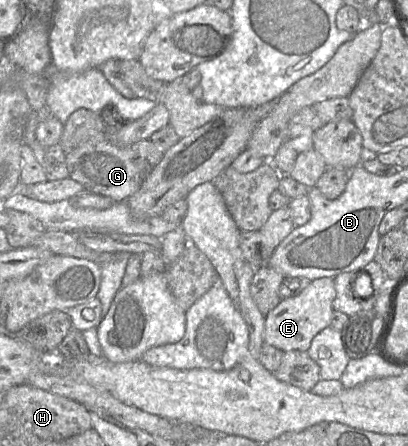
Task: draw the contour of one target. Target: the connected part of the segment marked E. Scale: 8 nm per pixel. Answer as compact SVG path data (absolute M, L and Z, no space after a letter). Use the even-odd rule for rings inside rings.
M322 277L311 281L298 295L281 299L265 316L264 343L283 352L307 351L313 338L330 325L335 297L334 278Z

